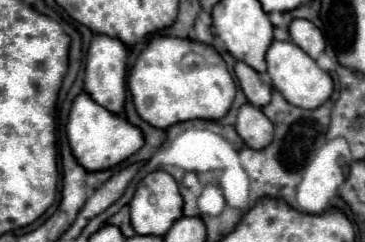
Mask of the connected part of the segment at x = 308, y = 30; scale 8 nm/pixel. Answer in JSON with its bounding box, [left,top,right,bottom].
[289,20,325,60]

